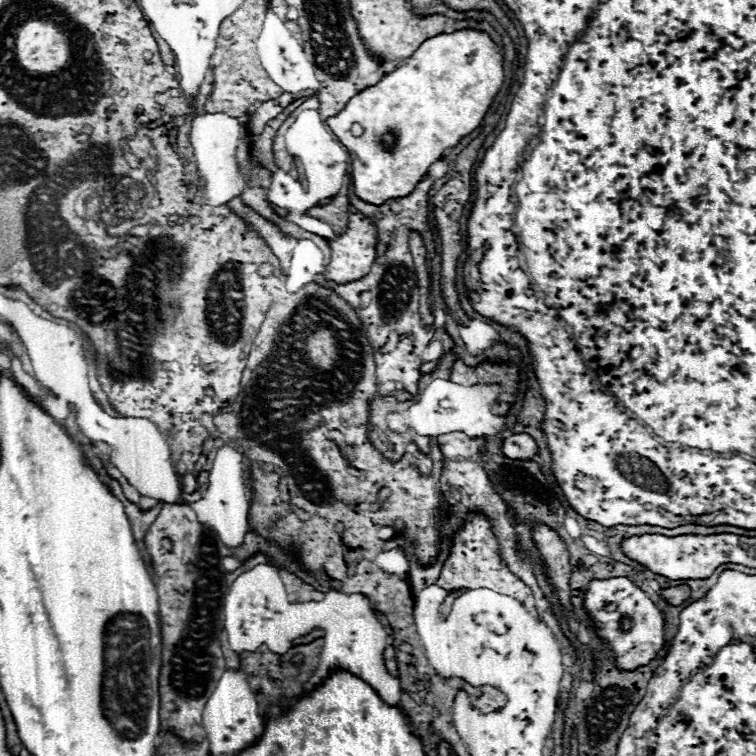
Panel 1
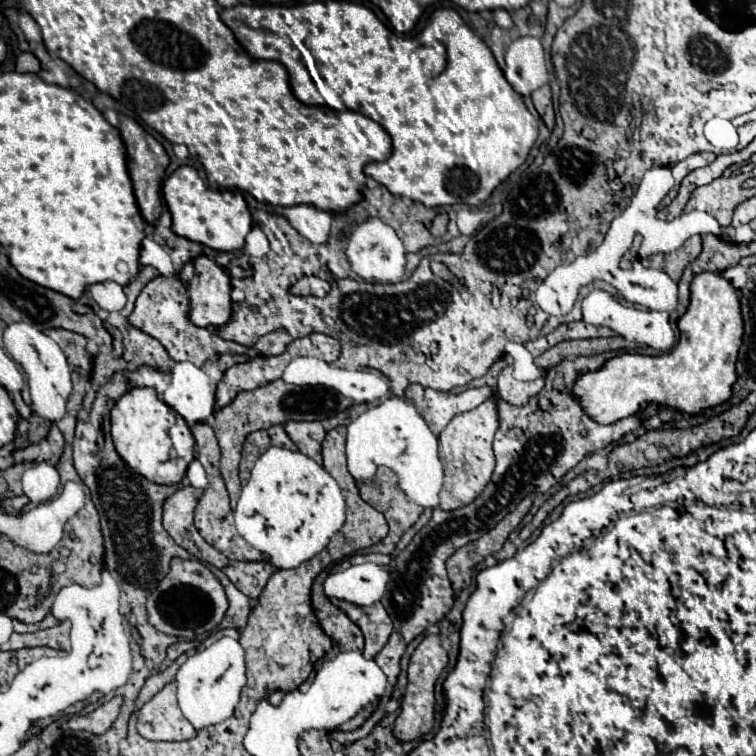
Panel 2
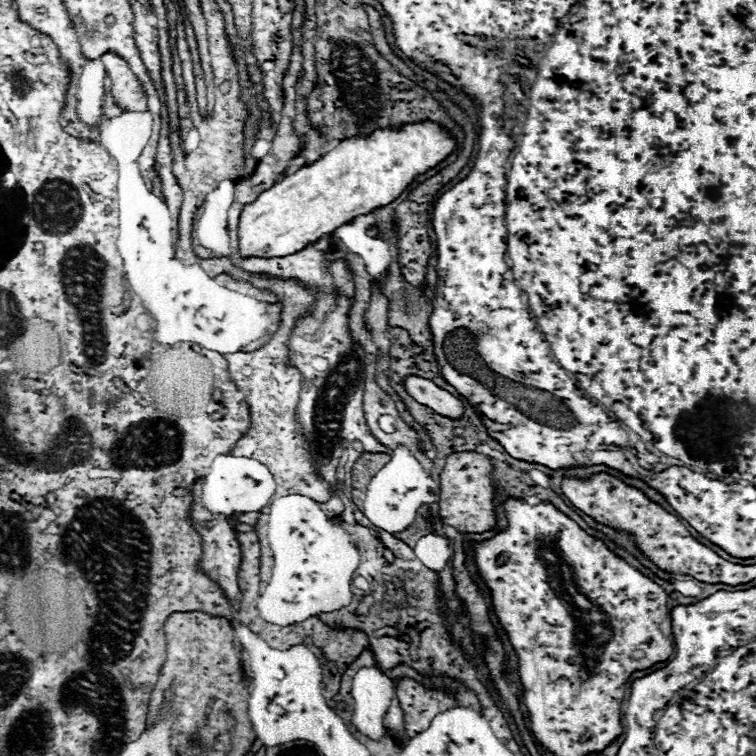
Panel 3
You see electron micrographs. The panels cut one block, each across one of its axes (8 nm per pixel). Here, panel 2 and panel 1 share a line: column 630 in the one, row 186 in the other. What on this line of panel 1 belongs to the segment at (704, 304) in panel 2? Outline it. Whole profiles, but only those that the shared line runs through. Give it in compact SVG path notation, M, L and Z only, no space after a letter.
M456 30L452 34L428 38L402 66L386 74L376 86L356 94L336 116L326 120L354 158L354 194L374 206L384 204L388 198L408 196L426 176L428 168L444 156L444 150L454 148L482 124L502 82L502 56L496 52L494 42L486 32Z

